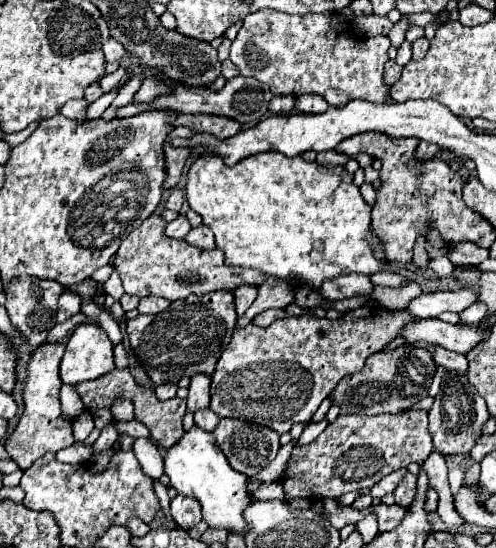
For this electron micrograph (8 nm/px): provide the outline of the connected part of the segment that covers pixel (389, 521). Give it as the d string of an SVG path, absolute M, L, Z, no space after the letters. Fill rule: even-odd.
M378 504L378 506L370 506L362 514L368 514L368 512L376 512L378 514L378 530L388 532L388 530L394 530L410 510L404 506L398 506L398 504L394 504L394 506Z

